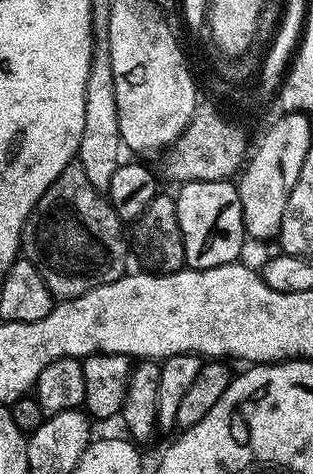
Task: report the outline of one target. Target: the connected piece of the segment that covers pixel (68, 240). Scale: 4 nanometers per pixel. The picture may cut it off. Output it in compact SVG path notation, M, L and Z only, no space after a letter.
M71 164L64 168L64 172L60 172L60 176L56 176L56 180L52 180L52 184L40 196L40 200L36 200L22 229L20 254L38 269L54 299L75 298L97 286L112 284L127 274L128 234L126 230L122 231L122 226L123 219L110 207L110 200L105 193L92 188L88 176L84 176L82 166Z

